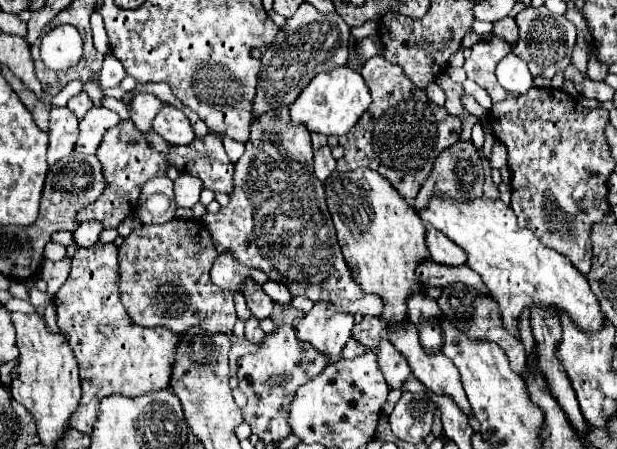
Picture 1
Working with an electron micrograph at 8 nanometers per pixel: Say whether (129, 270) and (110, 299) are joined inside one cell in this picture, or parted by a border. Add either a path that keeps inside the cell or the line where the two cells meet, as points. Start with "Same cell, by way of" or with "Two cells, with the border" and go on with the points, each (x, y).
Two cells, with the border (119, 248), (120, 296), (122, 304), (132, 322), (143, 327), (168, 328), (169, 331), (179, 335)

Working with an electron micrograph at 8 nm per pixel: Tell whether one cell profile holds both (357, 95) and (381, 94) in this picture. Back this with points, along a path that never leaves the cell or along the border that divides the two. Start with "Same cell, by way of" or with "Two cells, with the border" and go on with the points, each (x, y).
Two cells, with the border (339, 137), (347, 134), (355, 127), (356, 122), (364, 115), (364, 112), (366, 112), (371, 104), (372, 97), (368, 85), (361, 75), (361, 71)

